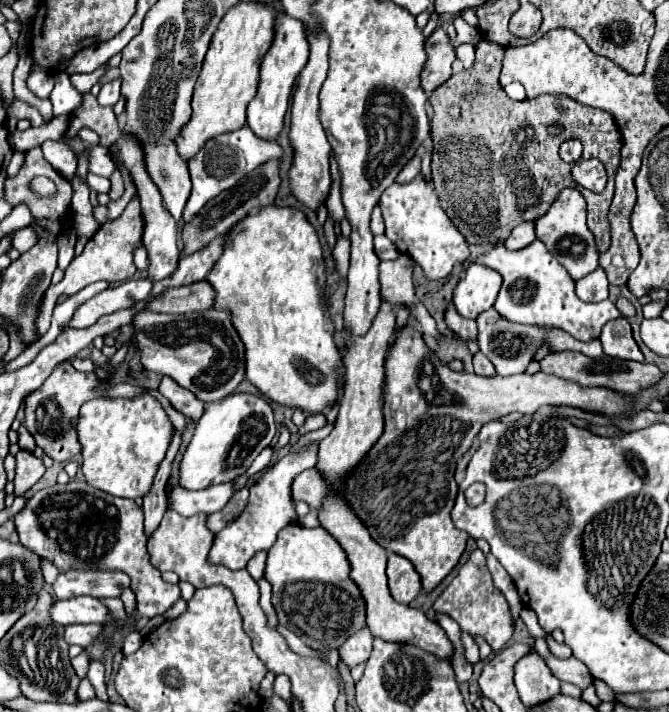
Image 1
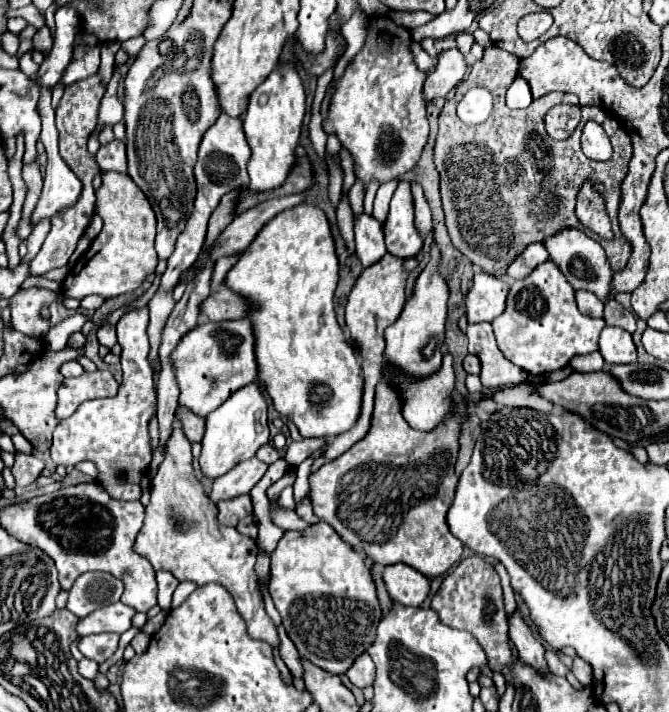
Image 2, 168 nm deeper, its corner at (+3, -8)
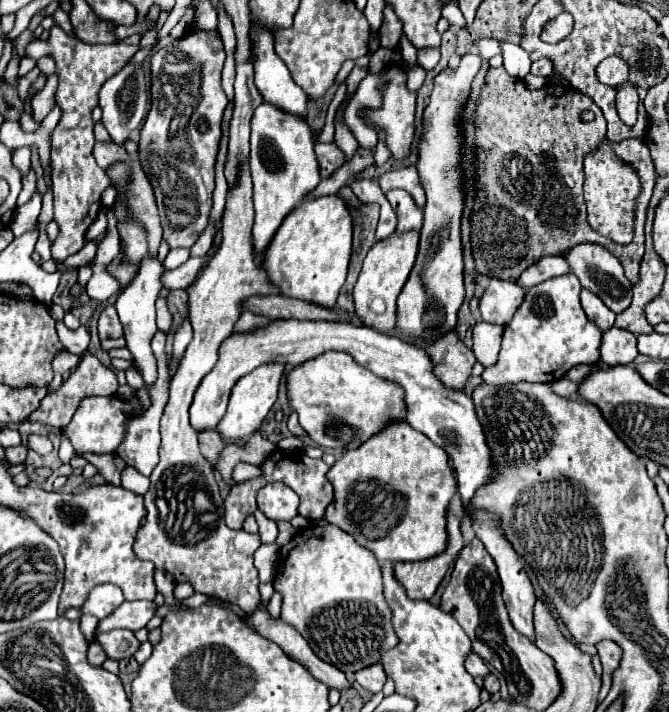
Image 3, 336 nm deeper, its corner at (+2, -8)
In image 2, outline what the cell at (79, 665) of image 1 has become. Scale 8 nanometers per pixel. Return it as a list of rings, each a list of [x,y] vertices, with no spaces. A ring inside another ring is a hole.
[[[83,658],[79,662],[79,672],[83,674],[83,677],[94,680],[98,674],[99,664],[95,660],[89,660],[89,658]]]

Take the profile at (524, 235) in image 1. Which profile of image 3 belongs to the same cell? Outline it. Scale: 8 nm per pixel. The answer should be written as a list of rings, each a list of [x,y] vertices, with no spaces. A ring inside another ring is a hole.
[[[542,256],[538,262],[534,262],[532,266],[528,266],[520,278],[516,280],[516,284],[520,288],[532,288],[548,278],[554,278],[554,276],[562,276],[562,274],[568,274],[570,268],[566,264],[566,260],[562,260],[562,256]]]

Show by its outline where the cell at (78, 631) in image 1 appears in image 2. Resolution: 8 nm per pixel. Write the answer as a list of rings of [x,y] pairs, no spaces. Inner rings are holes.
[[[93,634],[83,636],[79,642],[79,650],[85,658],[91,658],[99,664],[109,660],[119,646],[119,634]]]

